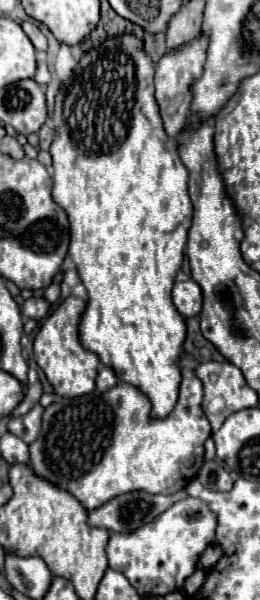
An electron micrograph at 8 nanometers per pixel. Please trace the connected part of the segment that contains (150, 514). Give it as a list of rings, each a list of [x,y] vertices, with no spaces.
[[[143,490],[119,494],[111,498],[103,506],[89,512],[89,524],[107,528],[111,532],[133,532],[143,524],[157,518],[157,514],[165,512],[173,502],[177,502],[181,494],[149,494]]]

